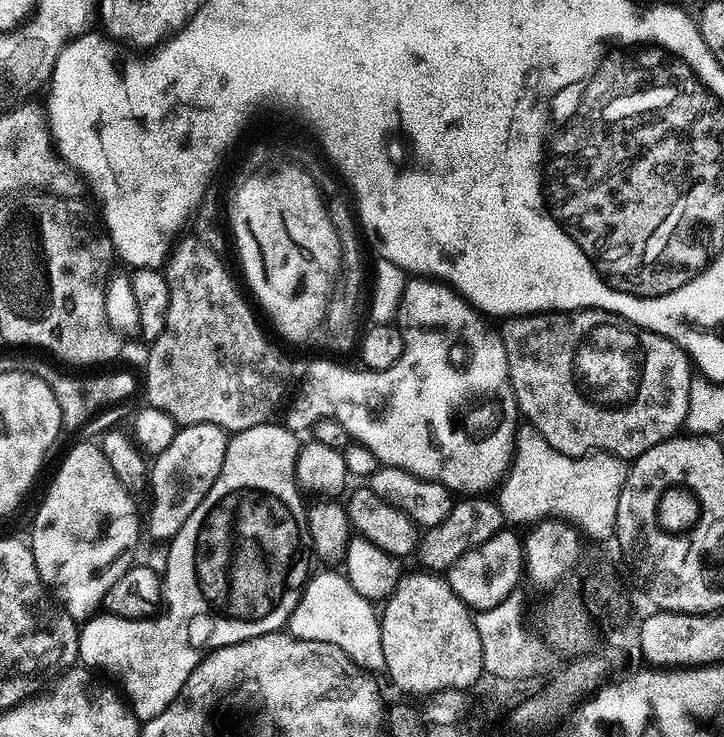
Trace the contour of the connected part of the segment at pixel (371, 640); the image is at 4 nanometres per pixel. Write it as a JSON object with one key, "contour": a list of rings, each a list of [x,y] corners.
{"contour":[[[324,570],[311,577],[300,593],[300,601],[292,611],[286,631],[299,640],[313,640],[333,644],[342,649],[354,663],[366,672],[385,669],[379,613],[349,584],[348,577],[338,570]]]}

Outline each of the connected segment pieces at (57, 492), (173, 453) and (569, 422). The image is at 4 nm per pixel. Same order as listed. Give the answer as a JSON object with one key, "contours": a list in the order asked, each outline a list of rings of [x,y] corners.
{"contours":[[[[99,443],[76,444],[64,456],[36,517],[32,520],[32,540],[30,547],[38,574],[45,587],[59,592],[70,614],[76,616],[97,615],[96,608],[105,603],[108,592],[130,567],[127,552],[136,544],[140,532],[142,536],[142,516],[136,513],[133,493],[122,482],[118,482],[106,454],[102,454]]],[[[213,423],[187,424],[177,429],[170,446],[156,456],[150,466],[148,486],[152,488],[152,506],[146,512],[146,532],[156,540],[169,541],[176,536],[186,518],[209,493],[225,462],[227,432]]],[[[580,308],[576,312],[533,312],[531,316],[513,316],[503,321],[498,331],[502,342],[506,346],[506,362],[510,382],[514,390],[516,406],[521,417],[524,416],[529,425],[550,442],[554,450],[567,456],[590,456],[593,454],[607,454],[616,456],[619,460],[631,462],[636,460],[650,446],[658,446],[658,442],[668,440],[677,435],[687,425],[690,394],[694,383],[694,364],[684,349],[679,348],[670,338],[662,334],[654,334],[637,324],[630,323],[626,318],[615,316],[613,312],[604,312],[600,308]]]]}

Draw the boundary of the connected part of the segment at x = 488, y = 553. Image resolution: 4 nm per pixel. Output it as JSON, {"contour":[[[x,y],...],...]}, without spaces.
{"contour":[[[512,530],[499,532],[486,542],[476,545],[458,558],[454,566],[450,566],[446,573],[448,584],[458,594],[463,604],[476,612],[498,605],[515,588],[521,587],[522,577],[526,572],[524,562],[524,546],[521,537],[515,536]]]}

